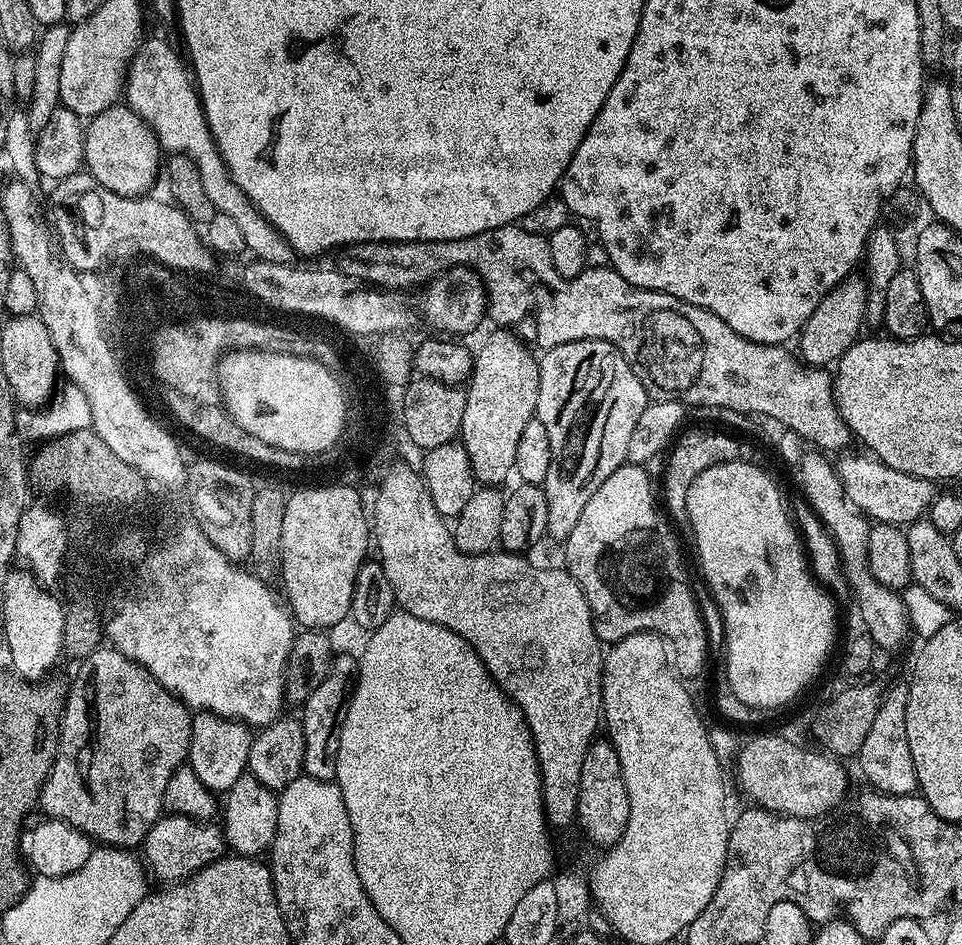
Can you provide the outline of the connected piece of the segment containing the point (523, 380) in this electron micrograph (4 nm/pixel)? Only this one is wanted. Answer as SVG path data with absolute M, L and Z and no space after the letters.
M496 330L484 340L484 345L474 352L472 377L469 378L464 397L466 410L462 414L462 426L458 437L470 458L470 470L474 474L477 485L500 486L503 480L513 475L518 454L518 438L522 438L522 429L526 422L533 420L538 406L538 382L540 381L540 361L515 336L512 330Z

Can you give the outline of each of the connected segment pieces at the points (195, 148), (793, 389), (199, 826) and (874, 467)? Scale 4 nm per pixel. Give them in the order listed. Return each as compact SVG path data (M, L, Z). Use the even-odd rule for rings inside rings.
M149 37L141 43L125 76L124 100L127 107L134 109L138 116L151 126L152 132L163 151L170 154L184 154L195 160L202 176L207 197L211 199L219 215L234 219L234 222L238 225L238 230L242 233L245 249L249 253L252 252L250 254L253 257L275 264L291 264L295 261L295 252L286 242L284 236L276 228L270 226L265 216L253 206L245 192L234 182L232 175L228 172L225 160L221 158L220 151L217 149L217 144L214 142L212 132L205 120L204 108L200 104L199 93L196 91L191 73L181 55L179 58L175 50L166 41Z
M507 224L501 228L494 230L486 230L482 234L472 236L468 240L407 240L406 242L366 242L365 244L349 244L339 253L340 261L338 267L341 272L345 272L350 278L359 280L368 286L375 286L380 290L397 290L396 288L418 288L423 289L425 286L432 283L438 277L451 271L452 269L462 268L467 266L480 276L481 282L484 283L484 288L487 292L487 315L493 316L497 320L497 325L500 326L516 326L512 324L520 324L524 320L524 315L527 314L528 308L532 308L532 312L536 315L536 340L541 344L541 349L547 350L549 348L557 348L560 344L566 342L578 342L579 340L605 340L610 342L612 347L619 348L622 355L627 358L628 364L634 370L634 374L642 382L642 386L648 391L649 397L663 398L666 400L678 400L685 405L701 404L704 408L731 408L734 412L757 412L760 416L769 416L772 420L781 420L783 427L790 431L796 431L804 442L813 440L815 447L820 450L827 450L829 453L839 450L847 449L848 443L853 443L854 437L852 432L846 426L846 422L840 417L840 411L836 409L836 399L832 393L832 377L831 371L824 368L814 368L810 364L804 363L795 351L792 352L788 346L784 344L759 344L750 338L739 336L734 330L730 330L730 326L726 326L726 322L722 322L722 318L718 318L714 314L710 314L704 308L694 306L690 302L682 302L678 298L674 298L670 294L662 294L654 290L646 290L634 286L630 282L626 282L626 278L622 278L622 274L618 274L611 266L606 268L585 268L582 274L578 274L573 280L563 280L560 275L552 269L550 262L550 246L547 239L543 235L539 236L536 232L527 232L526 229L520 228L524 226L517 226L516 224Z
M175 814L161 815L152 825L142 845L142 860L147 871L163 882L185 880L202 870L207 864L213 864L225 855L224 829L216 822L201 822Z
M843 453L840 460L837 459L836 472L843 482L844 493L848 501L854 505L857 511L863 512L871 521L881 524L894 524L897 526L906 526L915 520L921 519L931 508L933 501L938 495L937 483L933 480L918 478L916 475L904 474L901 471L894 470L875 457L863 454Z

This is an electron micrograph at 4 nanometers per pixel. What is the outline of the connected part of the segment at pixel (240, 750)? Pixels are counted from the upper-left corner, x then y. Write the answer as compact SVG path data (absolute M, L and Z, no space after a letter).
M196 712L192 717L187 767L198 774L202 786L217 794L227 794L230 786L234 786L234 782L248 772L253 735L253 729L241 721L227 720L212 712Z

